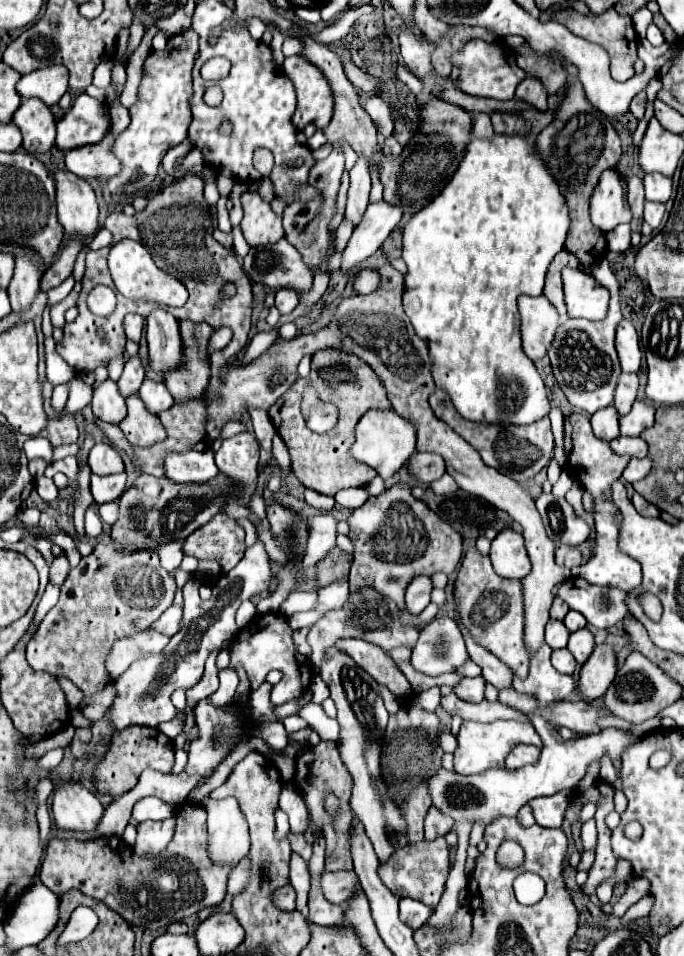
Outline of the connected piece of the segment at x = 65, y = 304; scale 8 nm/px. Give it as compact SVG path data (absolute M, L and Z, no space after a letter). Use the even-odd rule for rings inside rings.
M80 283L74 285L74 289L70 291L70 295L68 295L64 301L60 301L60 303L56 303L56 305L50 307L52 327L64 327L64 313L66 313L66 309L70 309L70 307L76 305L76 301L78 301L78 293L80 293Z

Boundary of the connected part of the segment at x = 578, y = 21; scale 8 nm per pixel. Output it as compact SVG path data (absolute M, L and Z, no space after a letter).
M610 7L602 15L592 15L592 13L582 15L576 9L566 9L566 11L556 13L552 17L552 21L560 21L570 31L574 31L574 35L584 37L590 43L602 45L610 55L610 73L616 81L628 81L630 77L634 77L634 67L632 65L636 61L636 53L634 53L634 47L630 47L630 39L628 39L628 35L632 33L632 19L628 15L618 13L614 7Z

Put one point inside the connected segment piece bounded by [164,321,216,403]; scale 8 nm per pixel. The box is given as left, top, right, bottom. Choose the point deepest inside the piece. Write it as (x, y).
(189, 382)

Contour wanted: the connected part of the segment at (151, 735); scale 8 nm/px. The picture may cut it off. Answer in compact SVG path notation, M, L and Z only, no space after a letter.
M152 727L122 729L122 731L114 733L110 751L96 765L96 769L94 769L94 785L102 795L120 797L138 783L138 777L146 767L162 771L162 773L170 773L172 765L174 765L174 745L164 733L160 733L158 729L152 729Z

